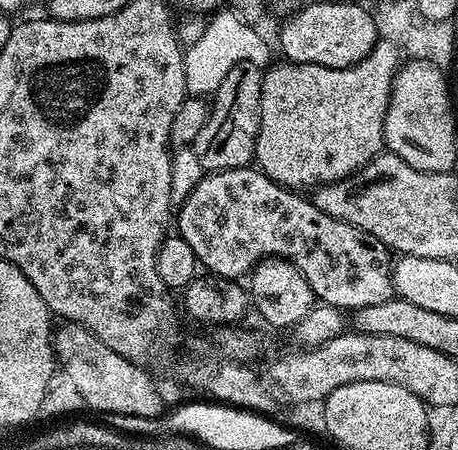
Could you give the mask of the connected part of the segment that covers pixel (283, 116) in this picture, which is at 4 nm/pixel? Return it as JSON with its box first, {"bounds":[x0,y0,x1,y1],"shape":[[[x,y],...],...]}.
{"bounds":[254,39,404,187],"shape":[[[379,39],[374,45],[374,50],[360,63],[356,63],[347,69],[333,69],[332,67],[320,67],[312,63],[296,63],[295,61],[283,60],[282,65],[271,64],[263,72],[262,86],[260,87],[260,119],[258,120],[258,134],[256,135],[256,147],[254,148],[254,161],[257,168],[261,169],[266,176],[271,177],[278,185],[298,187],[294,185],[317,186],[319,183],[341,181],[343,177],[351,176],[358,172],[363,165],[367,165],[376,154],[384,149],[384,115],[388,111],[388,99],[390,88],[394,82],[394,76],[398,73],[398,66],[403,64],[404,56],[398,50],[394,39]]]}

